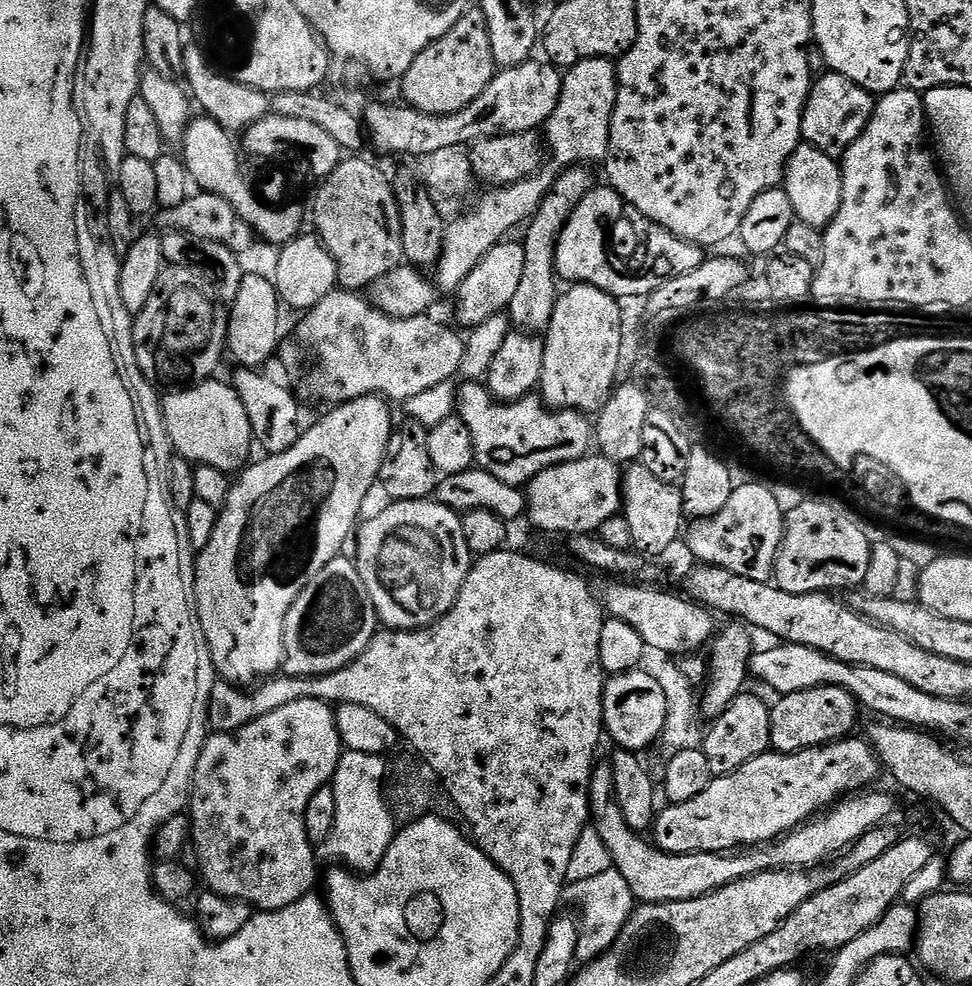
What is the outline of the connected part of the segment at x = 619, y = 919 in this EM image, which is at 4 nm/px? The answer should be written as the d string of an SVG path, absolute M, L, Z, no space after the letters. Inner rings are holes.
M615 868L598 874L597 877L586 878L583 882L569 885L565 889L565 897L569 901L578 902L582 910L582 918L579 917L578 920L580 934L576 958L584 964L591 963L611 948L636 909L636 901L626 878L623 878Z

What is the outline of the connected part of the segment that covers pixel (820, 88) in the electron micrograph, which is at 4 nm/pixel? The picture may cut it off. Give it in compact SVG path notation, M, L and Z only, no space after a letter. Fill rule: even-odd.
M829 70L813 79L802 118L800 134L803 143L822 150L827 156L843 157L844 151L860 137L862 130L866 130L875 108L873 93L858 86L858 82L850 82L850 78Z

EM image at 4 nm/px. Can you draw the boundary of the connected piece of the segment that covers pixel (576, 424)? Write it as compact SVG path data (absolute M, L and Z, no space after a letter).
M464 382L459 385L456 406L462 422L470 426L476 464L507 484L526 486L550 466L589 455L589 417L582 412L553 410L539 395L501 402L493 398L483 383Z

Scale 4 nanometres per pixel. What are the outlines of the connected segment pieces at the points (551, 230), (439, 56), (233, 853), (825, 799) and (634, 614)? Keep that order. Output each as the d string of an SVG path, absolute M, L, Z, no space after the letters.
M573 166L563 169L553 179L551 190L544 196L542 203L539 204L539 210L535 212L526 226L526 236L522 238L524 253L526 254L525 269L522 270L521 283L517 287L517 293L514 294L514 299L508 311L511 325L519 331L538 334L547 329L558 295L558 287L556 288L556 284L558 285L558 277L556 274L557 238L560 236L560 232L564 229L565 223L569 220L569 216L574 208L576 208L578 202L595 188L596 181L594 181L591 172L592 170L586 166Z
M479 7L469 8L458 22L442 38L438 38L406 70L402 77L404 96L407 107L416 108L431 116L449 116L461 112L490 82L495 78L498 69L494 54L490 51L490 30L486 30L486 18Z
M323 700L294 702L290 706L282 706L282 710L274 710L274 714L266 714L262 718L250 722L250 726L242 726L242 730L217 732L209 735L204 741L204 748L201 750L197 768L194 770L190 799L190 819L192 822L190 844L193 849L196 847L196 860L200 863L198 872L203 883L205 880L208 883L205 885L211 891L222 894L231 900L241 900L251 904L253 909L260 912L280 912L286 906L298 902L303 896L309 895L313 891L312 883L316 880L318 861L314 846L308 840L306 826L304 825L306 806L310 806L310 798L314 798L317 790L325 787L331 781L341 755L342 745L338 734L338 726L336 725L336 713L333 705L326 704Z
M845 738L834 744L826 744L818 748L808 748L804 752L777 752L769 750L758 758L746 762L734 774L717 776L690 802L668 804L659 809L658 815L650 829L656 835L654 844L661 852L670 856L685 856L695 852L718 852L732 854L737 850L747 850L757 846L770 844L781 836L801 827L823 813L829 806L853 795L871 789L872 784L882 776L882 765L872 751L867 739Z
M632 582L612 583L616 584L610 585L604 596L602 592L602 604L607 615L611 619L634 626L634 630L638 630L638 634L651 651L653 648L654 651L665 652L668 656L686 658L699 653L696 651L713 639L713 613L691 599L683 595L671 596L668 592L659 592L656 586L637 586Z

